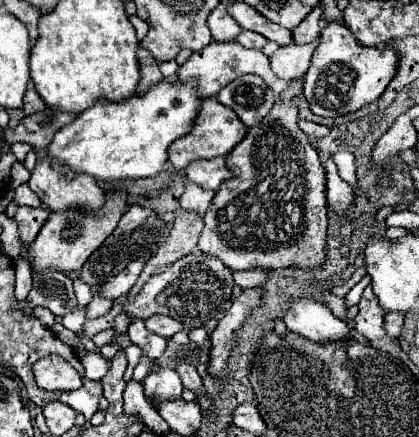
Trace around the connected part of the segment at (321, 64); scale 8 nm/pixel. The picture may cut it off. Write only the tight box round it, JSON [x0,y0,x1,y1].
[304,22,398,116]

